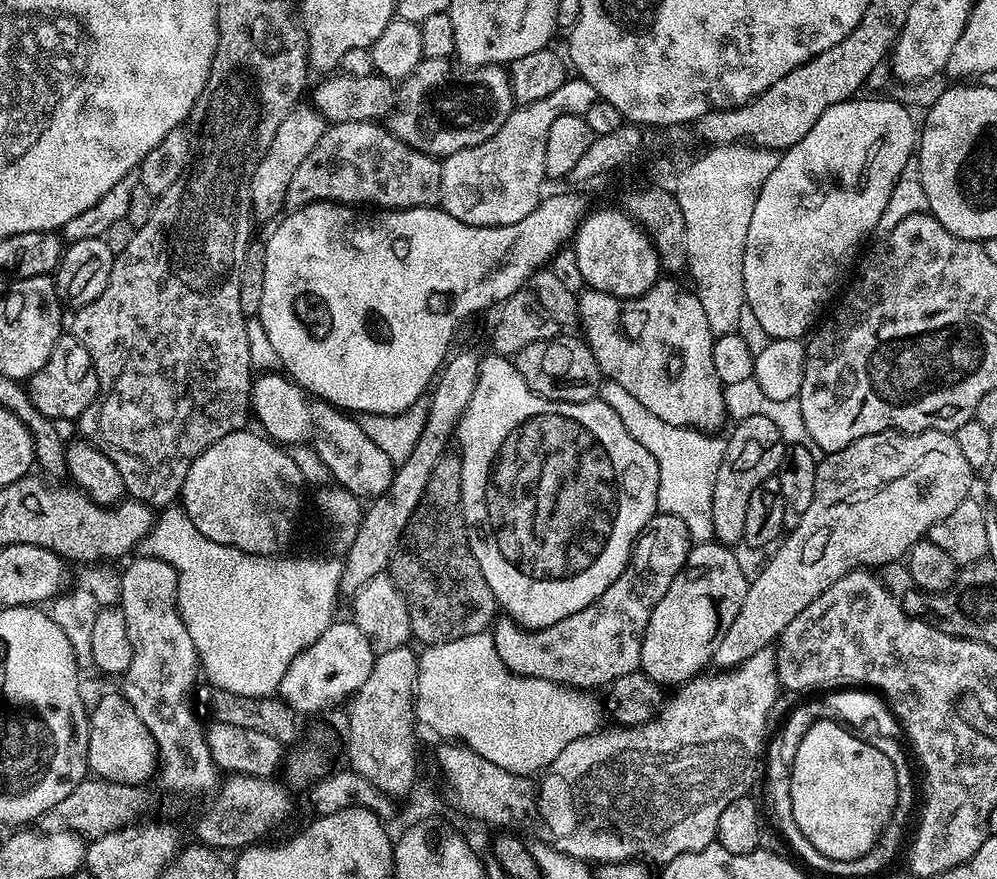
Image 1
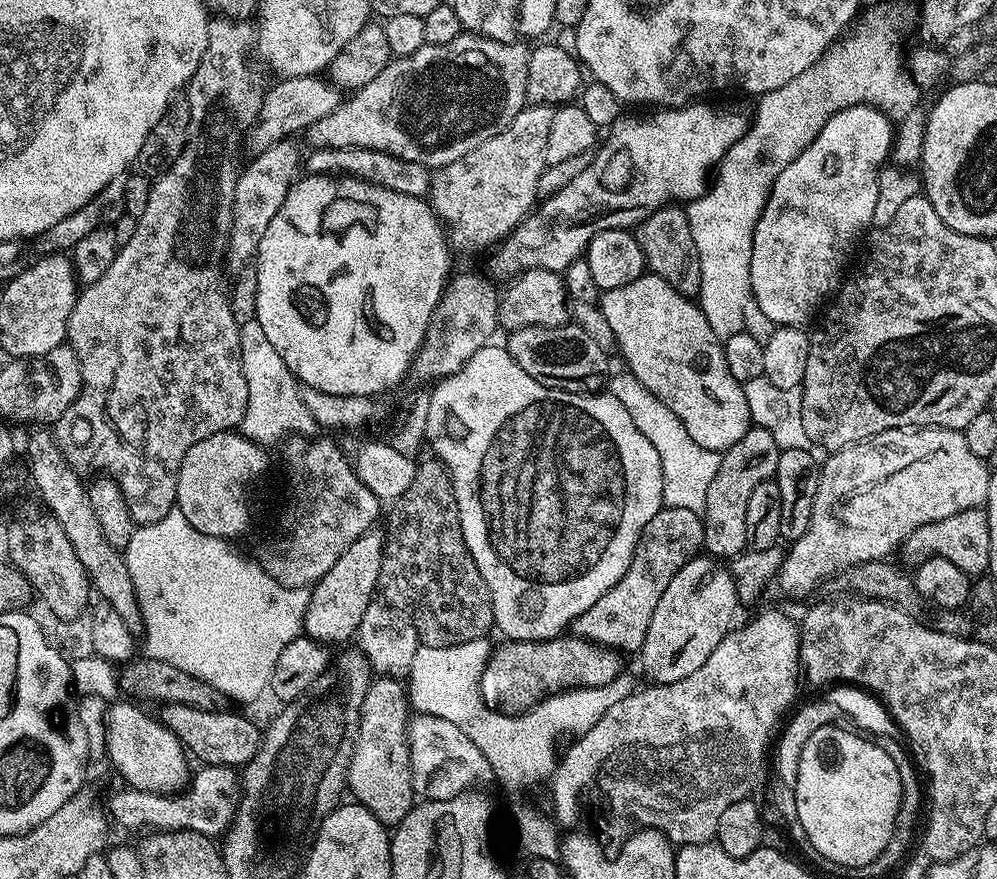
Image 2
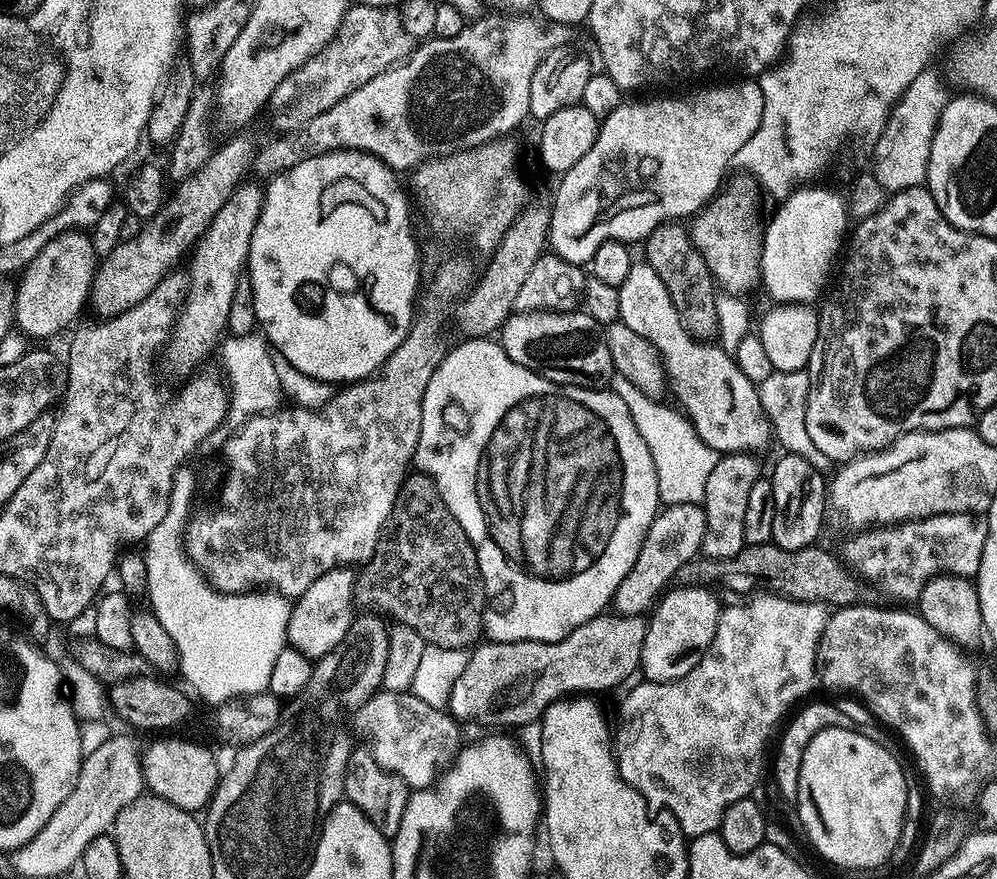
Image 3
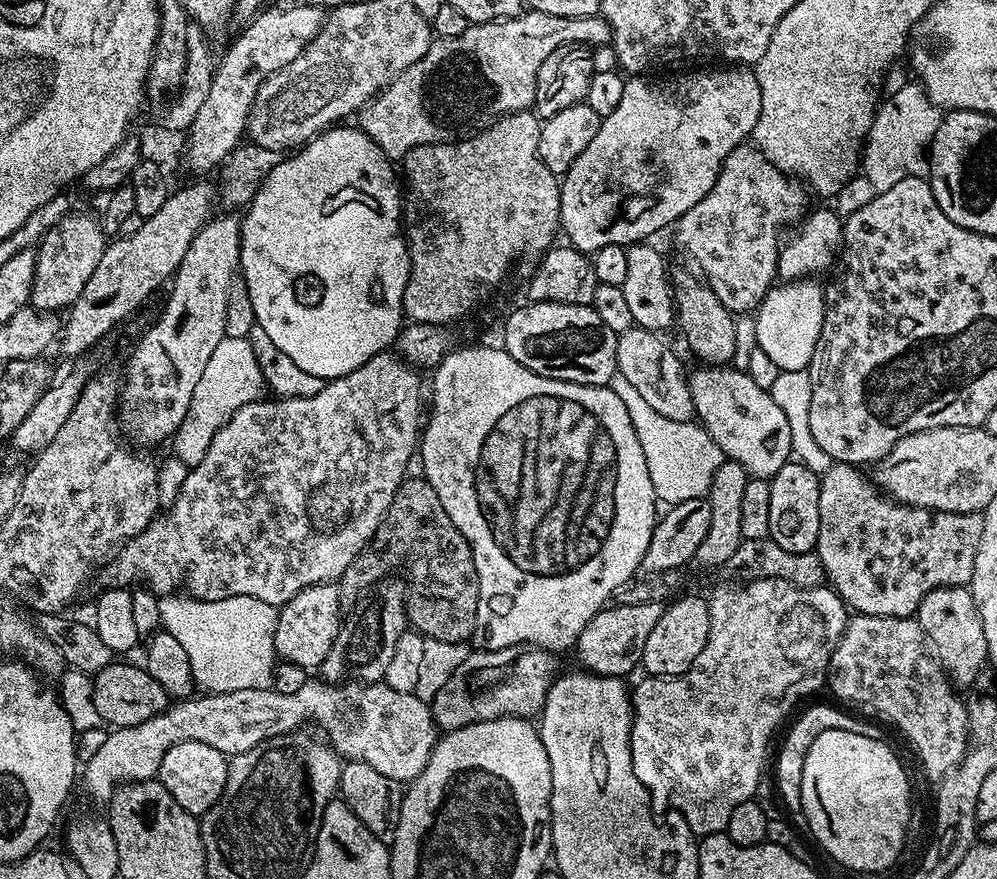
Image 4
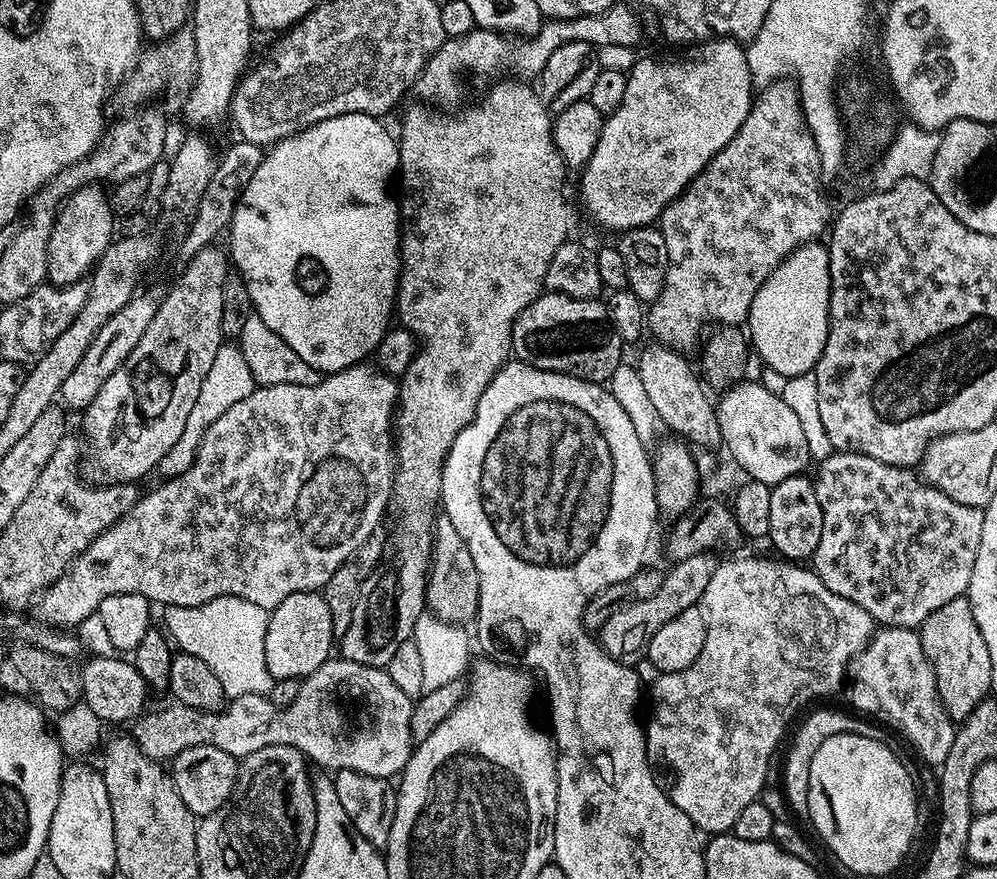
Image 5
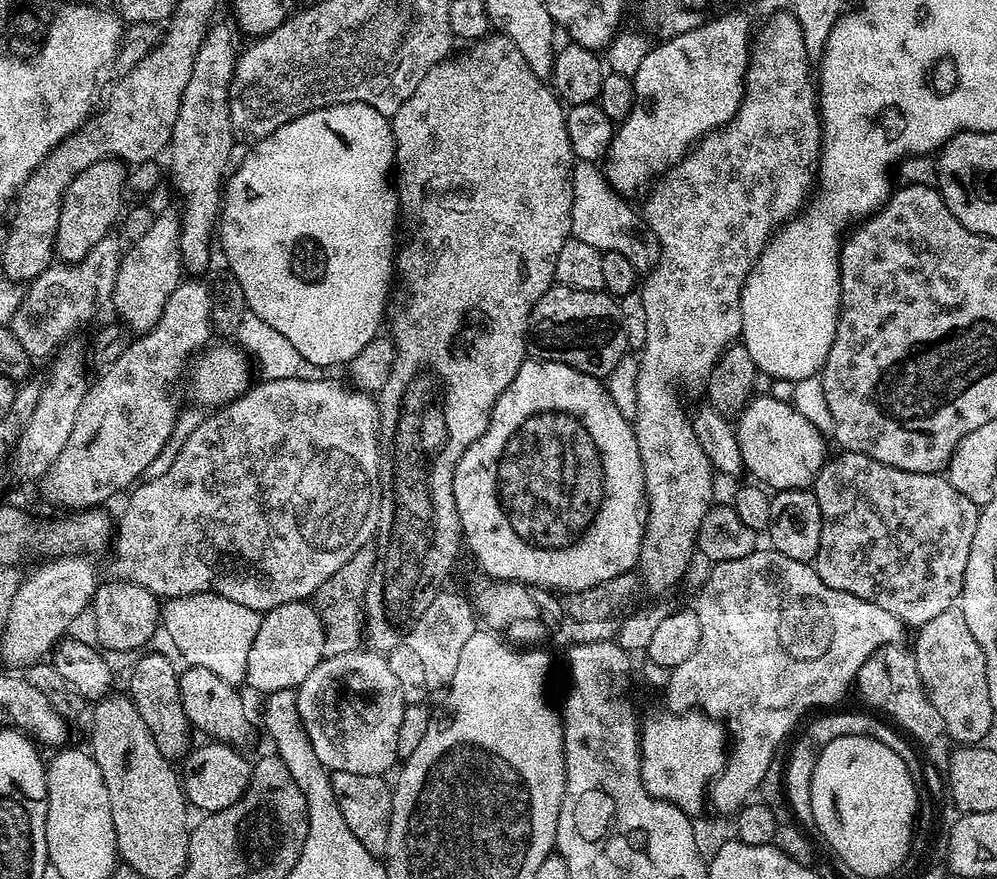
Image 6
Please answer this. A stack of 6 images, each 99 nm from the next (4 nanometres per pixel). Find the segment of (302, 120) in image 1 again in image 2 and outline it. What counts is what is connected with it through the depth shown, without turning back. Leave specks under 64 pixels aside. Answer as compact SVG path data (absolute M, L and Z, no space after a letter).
M287 138L277 140L270 150L262 150L262 154L252 156L243 165L238 186L234 190L234 214L232 215L232 232L228 236L226 264L229 269L239 270L255 257L256 248L262 242L262 234L266 234L266 226L274 222L274 214L286 202L286 194L292 189L297 179L296 171L302 168L302 152L295 144L296 140Z

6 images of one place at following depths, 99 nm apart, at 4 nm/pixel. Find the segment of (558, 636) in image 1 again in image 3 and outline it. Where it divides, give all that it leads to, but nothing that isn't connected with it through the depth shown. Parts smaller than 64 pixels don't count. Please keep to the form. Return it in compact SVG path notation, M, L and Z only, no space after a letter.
M670 504L661 507L654 522L650 522L650 530L646 530L642 550L638 550L638 558L634 558L630 574L622 578L618 590L612 595L611 607L621 616L643 617L651 613L665 589L677 579L676 571L684 563L701 555L705 530L706 518L700 504Z

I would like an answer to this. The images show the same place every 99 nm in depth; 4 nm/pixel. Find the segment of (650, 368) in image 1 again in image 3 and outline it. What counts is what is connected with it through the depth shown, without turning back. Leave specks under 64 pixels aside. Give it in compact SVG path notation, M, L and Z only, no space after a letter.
M636 262L633 263L630 274L626 278L626 282L622 282L619 286L620 289L620 318L619 320L623 322L626 326L630 326L630 330L634 330L634 334L640 334L646 342L653 345L656 350L657 355L660 357L660 363L664 367L664 375L666 377L667 383L670 385L670 392L680 399L679 407L685 416L688 417L692 422L694 430L701 436L702 442L706 446L713 448L716 453L727 454L730 452L749 452L751 450L760 450L756 448L764 448L770 444L770 437L772 436L772 425L769 424L766 414L762 410L762 402L760 401L760 394L757 385L750 382L750 378L746 378L746 374L742 374L742 370L738 370L736 361L734 359L733 353L724 351L720 347L719 343L709 342L707 340L698 340L695 336L689 334L688 331L682 326L682 322L678 318L678 310L674 310L674 302L670 302L670 294L666 290L666 286L662 286L662 278L658 278L658 274L654 274L654 270L647 264L647 262Z

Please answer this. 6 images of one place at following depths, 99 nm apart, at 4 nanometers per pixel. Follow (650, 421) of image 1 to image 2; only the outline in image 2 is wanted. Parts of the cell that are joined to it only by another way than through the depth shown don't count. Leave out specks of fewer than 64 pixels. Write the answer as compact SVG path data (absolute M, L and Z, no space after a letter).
M614 372L607 377L608 388L612 391L609 392L611 399L620 402L631 424L637 432L649 439L654 450L658 452L659 461L662 462L664 504L670 508L703 513L706 491L717 473L721 453L698 445L698 442L690 437L689 431L682 425L678 416L657 396L650 394L650 390L646 390L646 386L642 386L642 382L638 382L638 378L634 378L632 372Z

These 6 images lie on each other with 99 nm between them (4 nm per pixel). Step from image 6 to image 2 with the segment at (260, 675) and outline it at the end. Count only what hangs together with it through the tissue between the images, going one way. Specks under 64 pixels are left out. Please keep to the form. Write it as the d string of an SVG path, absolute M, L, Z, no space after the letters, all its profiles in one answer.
M383 527L369 528L362 538L358 538L326 570L326 574L319 580L310 592L310 603L306 617L306 632L314 640L319 640L325 646L340 644L343 640L352 640L358 626L362 622L362 614L366 614L366 606L374 602L374 593L380 583L382 558L384 556L384 541L386 532Z

